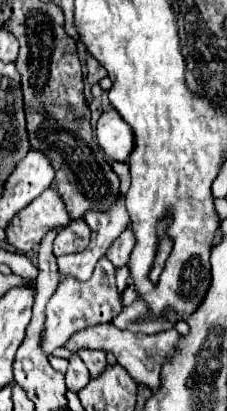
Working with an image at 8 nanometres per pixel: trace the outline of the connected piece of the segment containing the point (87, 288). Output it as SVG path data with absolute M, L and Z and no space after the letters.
M102 256L98 260L90 280L80 282L80 280L68 276L60 282L58 290L50 298L48 308L46 308L44 352L52 352L54 348L64 346L72 334L76 334L88 326L98 326L98 324L110 322L114 316L120 314L120 310L122 310L122 302L120 302L120 292L116 288L116 280L114 280L114 266L106 256Z

